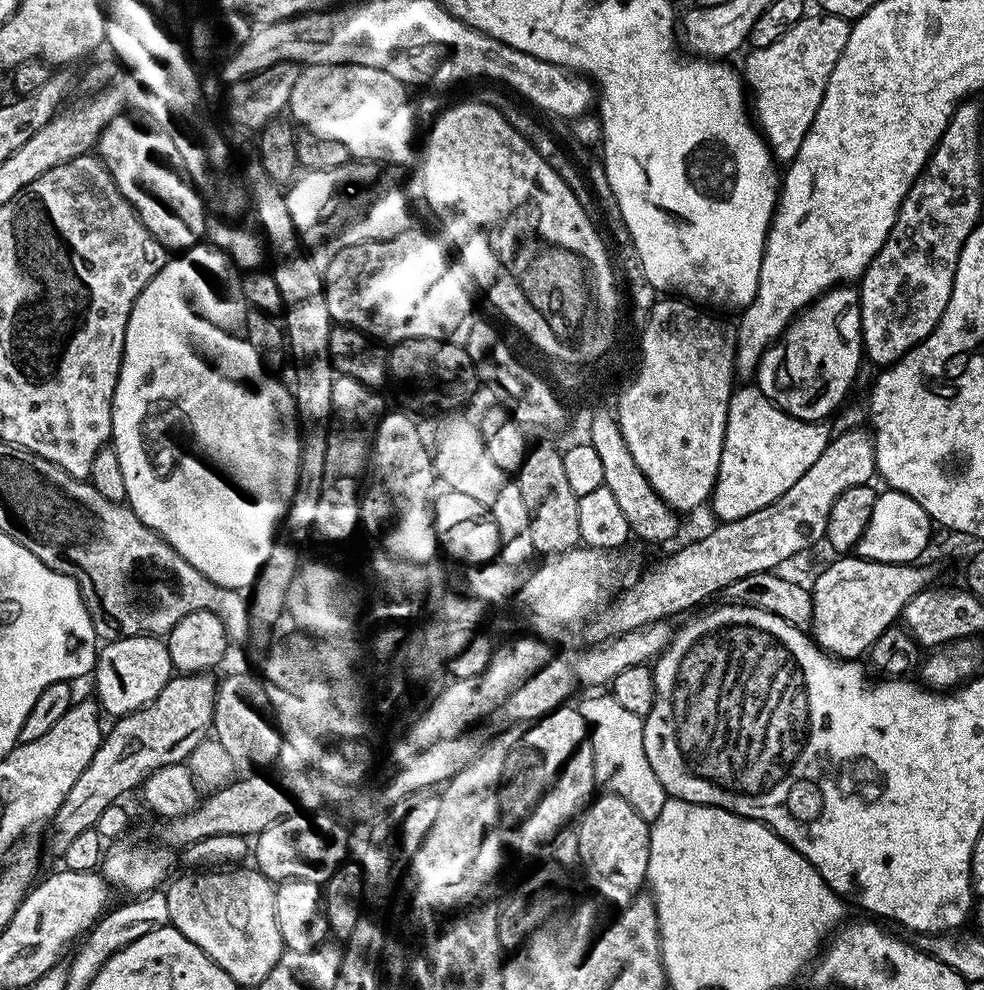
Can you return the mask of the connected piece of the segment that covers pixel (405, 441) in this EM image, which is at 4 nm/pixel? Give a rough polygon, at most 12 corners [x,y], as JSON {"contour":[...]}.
{"contour":[[407,416],[380,417],[363,531],[383,551],[432,564],[433,453]]}

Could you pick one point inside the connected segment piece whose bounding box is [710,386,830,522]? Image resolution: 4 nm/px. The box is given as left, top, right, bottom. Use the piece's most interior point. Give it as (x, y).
(765, 451)

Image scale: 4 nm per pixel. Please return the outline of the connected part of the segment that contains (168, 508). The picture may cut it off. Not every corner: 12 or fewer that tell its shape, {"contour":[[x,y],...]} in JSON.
{"contour":[[201,242],[132,303],[126,503],[255,584],[300,465],[289,385]]}

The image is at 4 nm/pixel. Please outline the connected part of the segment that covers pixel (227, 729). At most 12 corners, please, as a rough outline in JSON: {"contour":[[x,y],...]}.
{"contour":[[257,676],[217,683],[211,727],[233,765],[280,758],[273,697]]}

